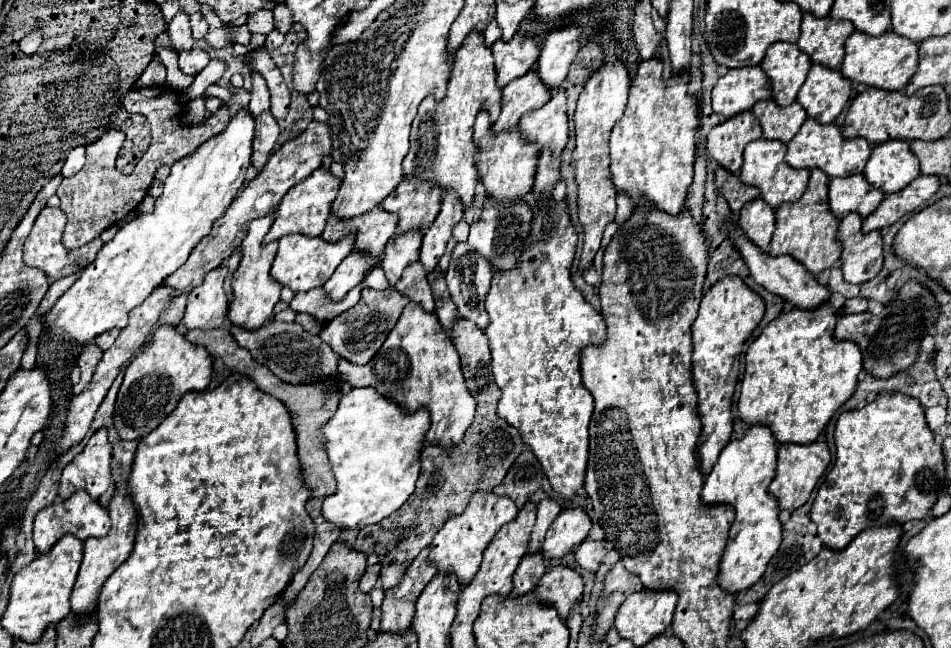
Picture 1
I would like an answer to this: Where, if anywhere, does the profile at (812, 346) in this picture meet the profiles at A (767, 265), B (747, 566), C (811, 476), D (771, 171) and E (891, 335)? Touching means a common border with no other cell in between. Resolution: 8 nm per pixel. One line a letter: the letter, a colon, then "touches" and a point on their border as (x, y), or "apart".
A: touches (811, 309)
B: touches (769, 428)
C: touches (800, 444)
D: apart
E: touches (848, 341)

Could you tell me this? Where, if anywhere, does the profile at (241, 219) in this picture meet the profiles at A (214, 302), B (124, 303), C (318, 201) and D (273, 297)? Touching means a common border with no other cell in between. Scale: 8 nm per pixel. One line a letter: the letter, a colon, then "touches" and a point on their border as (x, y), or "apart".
A: touches (203, 278)
B: touches (201, 240)
C: touches (296, 184)
D: touches (252, 220)

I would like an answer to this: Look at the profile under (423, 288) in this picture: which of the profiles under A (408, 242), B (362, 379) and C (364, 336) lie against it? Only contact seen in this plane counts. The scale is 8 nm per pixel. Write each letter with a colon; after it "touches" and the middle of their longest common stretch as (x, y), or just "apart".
A: touches (403, 271)
B: touches (421, 306)
C: touches (401, 293)

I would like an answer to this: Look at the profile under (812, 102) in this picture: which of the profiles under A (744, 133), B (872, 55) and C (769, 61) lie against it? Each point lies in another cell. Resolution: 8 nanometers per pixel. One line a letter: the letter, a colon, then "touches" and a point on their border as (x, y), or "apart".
A: apart
B: touches (845, 77)
C: touches (803, 82)

